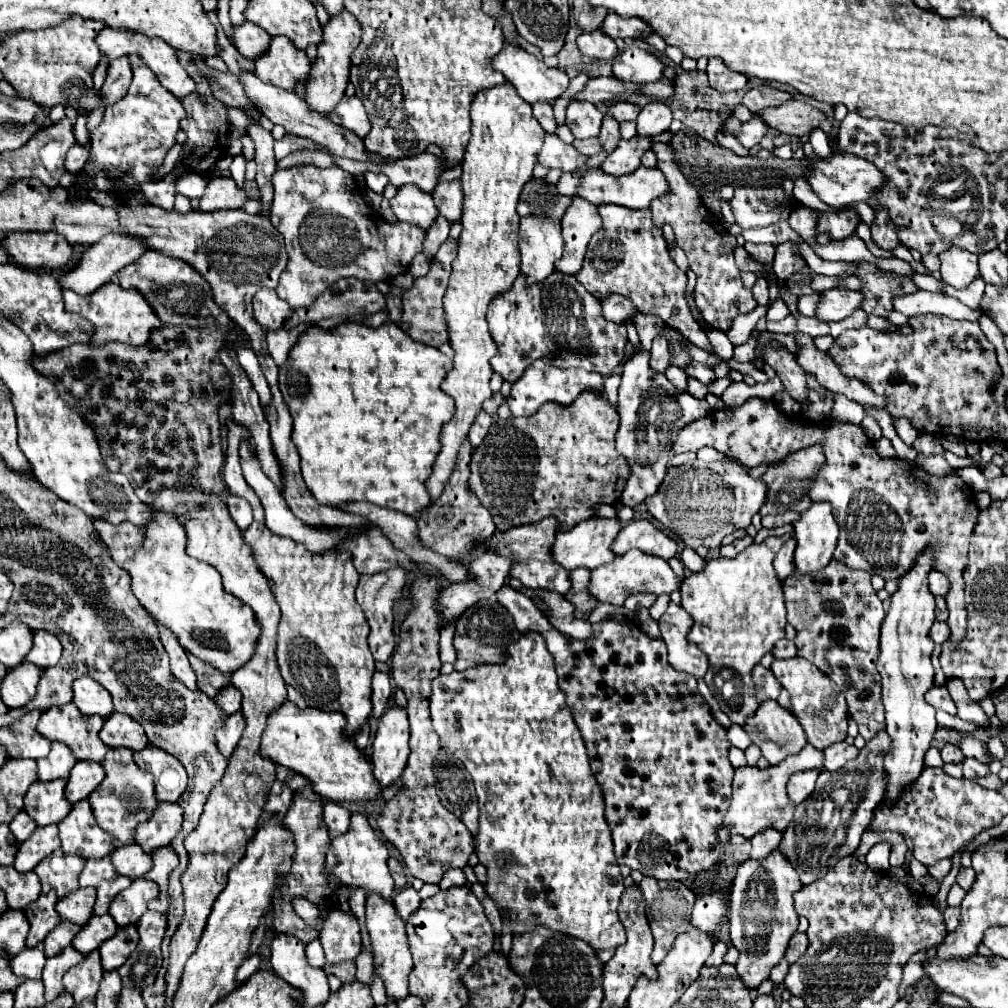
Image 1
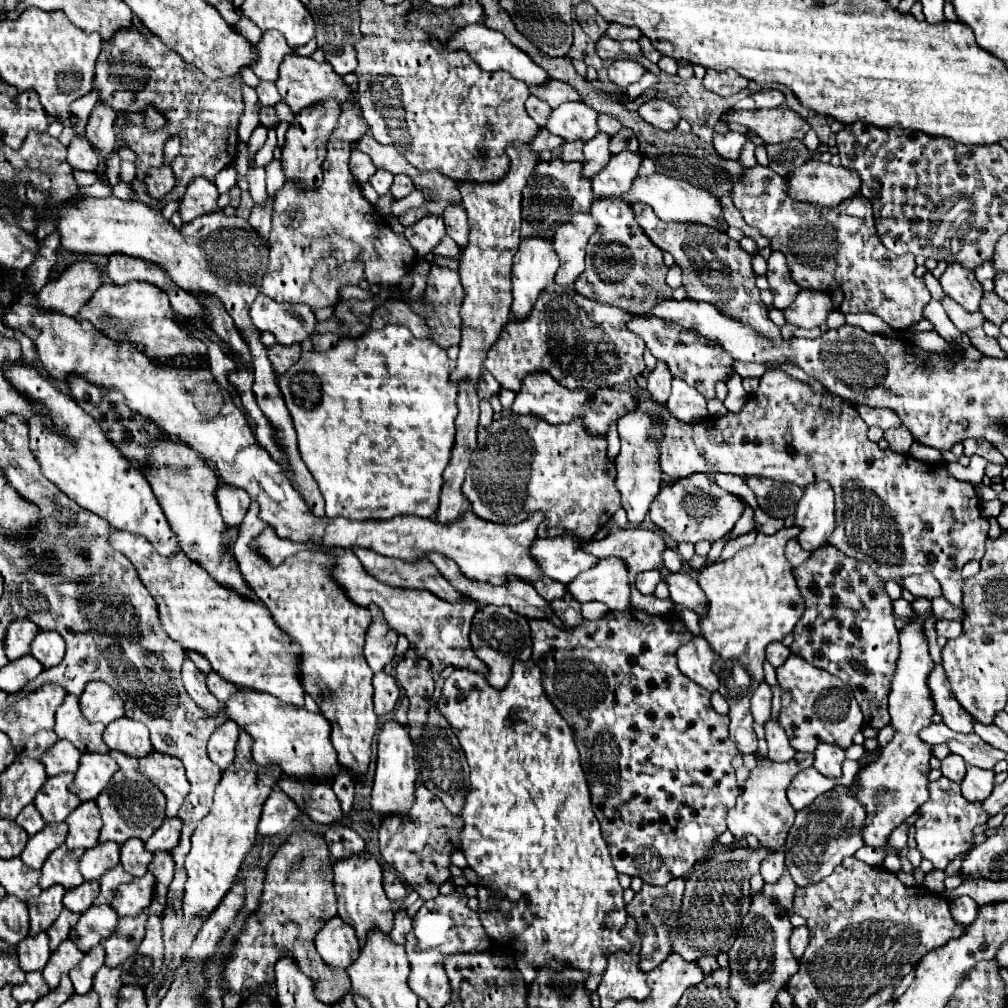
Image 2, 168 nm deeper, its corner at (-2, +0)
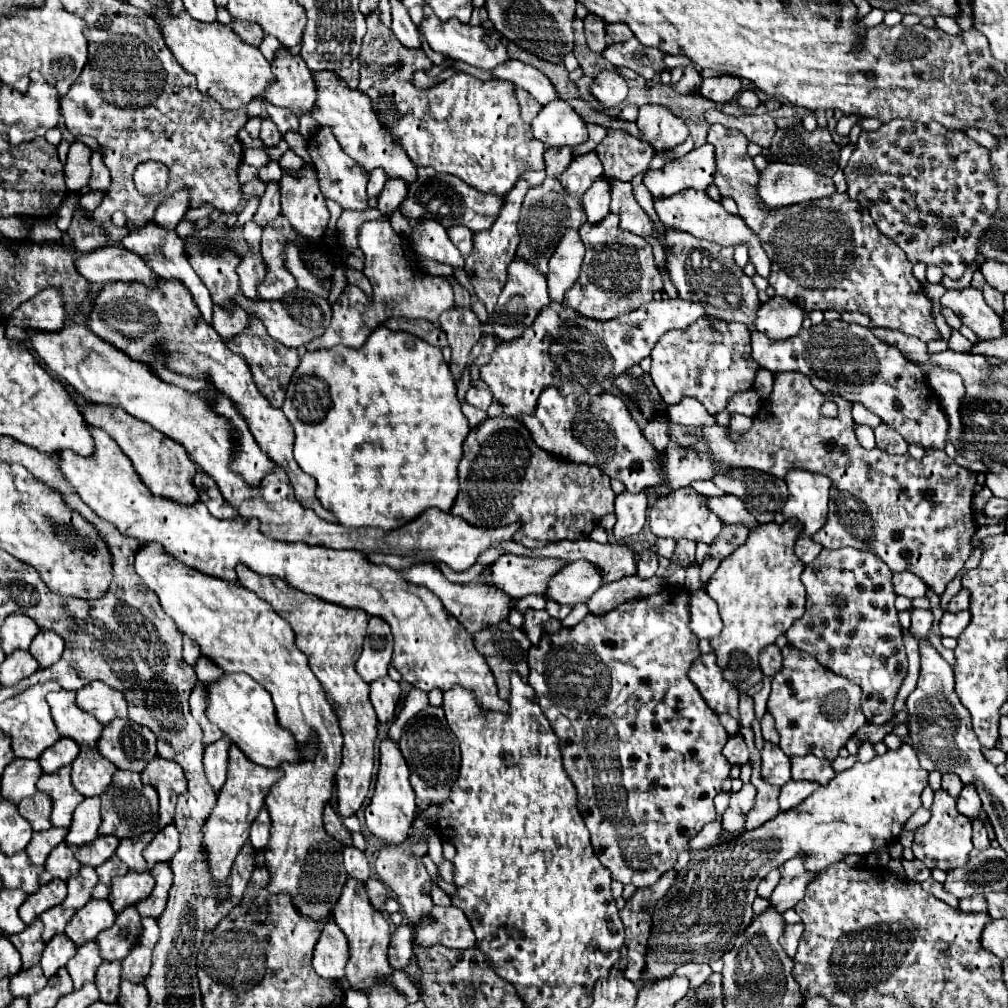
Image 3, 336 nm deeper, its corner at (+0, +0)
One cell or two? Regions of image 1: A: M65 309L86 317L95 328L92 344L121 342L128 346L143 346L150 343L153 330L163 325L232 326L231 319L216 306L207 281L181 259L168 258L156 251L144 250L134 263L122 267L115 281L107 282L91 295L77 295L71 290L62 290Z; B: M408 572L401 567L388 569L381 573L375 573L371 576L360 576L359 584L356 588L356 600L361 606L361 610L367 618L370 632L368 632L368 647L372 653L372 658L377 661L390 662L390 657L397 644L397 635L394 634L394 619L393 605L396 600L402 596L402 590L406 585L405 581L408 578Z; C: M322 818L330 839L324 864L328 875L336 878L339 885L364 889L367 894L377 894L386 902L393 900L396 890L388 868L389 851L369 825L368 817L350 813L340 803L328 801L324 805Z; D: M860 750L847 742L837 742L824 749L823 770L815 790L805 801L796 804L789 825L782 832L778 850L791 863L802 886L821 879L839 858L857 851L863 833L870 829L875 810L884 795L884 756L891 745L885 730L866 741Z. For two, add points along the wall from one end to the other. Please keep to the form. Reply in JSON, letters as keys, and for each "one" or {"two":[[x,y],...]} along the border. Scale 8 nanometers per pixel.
{"A":{"two":[[115,281],[125,288],[134,287],[163,324]]},"B":"one","C":{"two":[[352,813],[349,819],[348,830],[330,840]]},"D":{"two":[[859,750],[855,757],[850,759],[841,769],[836,771],[823,770]]}}

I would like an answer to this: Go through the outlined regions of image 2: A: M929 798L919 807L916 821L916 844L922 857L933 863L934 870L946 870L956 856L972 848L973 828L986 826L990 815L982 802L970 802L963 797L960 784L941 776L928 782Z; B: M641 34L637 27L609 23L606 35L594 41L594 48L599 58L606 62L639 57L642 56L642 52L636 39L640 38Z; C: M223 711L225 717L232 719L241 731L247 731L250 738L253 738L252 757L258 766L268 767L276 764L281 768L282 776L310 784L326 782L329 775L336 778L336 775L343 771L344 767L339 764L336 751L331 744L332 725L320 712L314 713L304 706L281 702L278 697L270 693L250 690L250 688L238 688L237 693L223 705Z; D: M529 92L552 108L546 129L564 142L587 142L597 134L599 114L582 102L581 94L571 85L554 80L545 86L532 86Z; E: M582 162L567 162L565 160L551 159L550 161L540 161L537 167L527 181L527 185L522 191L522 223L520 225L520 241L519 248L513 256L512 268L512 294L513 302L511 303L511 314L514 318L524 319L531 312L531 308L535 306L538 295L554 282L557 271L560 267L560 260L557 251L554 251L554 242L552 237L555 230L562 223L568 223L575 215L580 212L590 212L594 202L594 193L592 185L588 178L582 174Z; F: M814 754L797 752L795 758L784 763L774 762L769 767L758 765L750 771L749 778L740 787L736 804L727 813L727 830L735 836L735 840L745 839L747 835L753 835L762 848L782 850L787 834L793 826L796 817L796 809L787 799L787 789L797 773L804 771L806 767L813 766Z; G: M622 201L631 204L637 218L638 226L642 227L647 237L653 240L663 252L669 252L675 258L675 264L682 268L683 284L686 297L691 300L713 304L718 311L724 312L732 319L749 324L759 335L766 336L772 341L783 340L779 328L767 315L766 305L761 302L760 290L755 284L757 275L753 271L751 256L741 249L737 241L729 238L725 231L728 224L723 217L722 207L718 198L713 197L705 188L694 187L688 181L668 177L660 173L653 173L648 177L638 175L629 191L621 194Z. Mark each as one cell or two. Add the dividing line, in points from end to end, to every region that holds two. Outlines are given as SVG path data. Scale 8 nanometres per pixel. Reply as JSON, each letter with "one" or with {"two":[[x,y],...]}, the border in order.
{"A":"one","B":{"two":[[606,34],[616,40],[635,40]]},"C":"one","D":{"two":[[581,100],[566,101],[552,109]]},"E":{"two":[[521,237],[535,235],[551,239]]},"F":"one","G":{"two":[[631,204],[648,204],[652,211],[665,221],[698,222],[724,232]]}}

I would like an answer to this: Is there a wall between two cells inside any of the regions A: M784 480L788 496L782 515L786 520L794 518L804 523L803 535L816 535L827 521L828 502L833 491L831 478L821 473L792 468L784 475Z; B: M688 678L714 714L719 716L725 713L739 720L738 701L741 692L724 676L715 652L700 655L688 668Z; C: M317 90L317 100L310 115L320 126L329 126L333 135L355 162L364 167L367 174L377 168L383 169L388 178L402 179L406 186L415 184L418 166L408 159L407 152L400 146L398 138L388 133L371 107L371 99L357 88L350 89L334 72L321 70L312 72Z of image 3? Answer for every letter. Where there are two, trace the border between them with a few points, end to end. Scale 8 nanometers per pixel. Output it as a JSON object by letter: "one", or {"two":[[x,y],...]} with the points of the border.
{"A":"one","B":"one","C":"one"}

